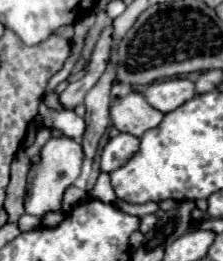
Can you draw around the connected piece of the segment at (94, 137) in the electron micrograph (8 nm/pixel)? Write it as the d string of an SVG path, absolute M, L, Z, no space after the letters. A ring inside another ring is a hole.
M109 64L109 70L101 76L97 86L93 86L93 90L89 90L85 96L85 106L87 106L85 124L87 124L87 128L81 138L81 146L83 146L87 160L95 158L99 140L109 126L109 106L111 106L109 90L111 90L113 74L115 74L115 66Z

